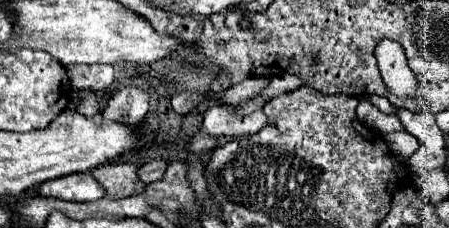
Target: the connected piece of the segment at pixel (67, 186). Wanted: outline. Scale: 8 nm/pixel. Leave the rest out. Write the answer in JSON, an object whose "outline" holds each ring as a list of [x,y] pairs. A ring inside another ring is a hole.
{"outline":[[[75,172],[61,176],[57,180],[49,180],[41,184],[41,194],[53,194],[55,198],[65,198],[65,200],[99,200],[105,196],[105,190],[101,184],[91,176],[91,172]]]}

